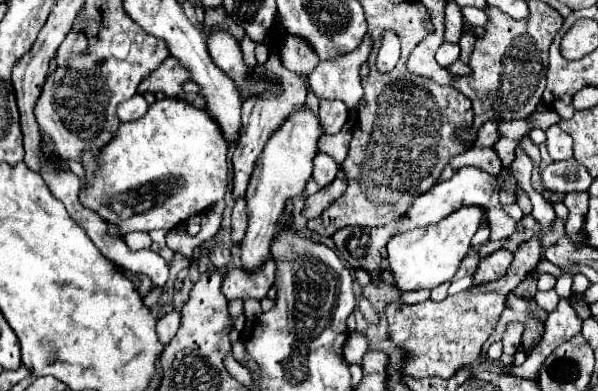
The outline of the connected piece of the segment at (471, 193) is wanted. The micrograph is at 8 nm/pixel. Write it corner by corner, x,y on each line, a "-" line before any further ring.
465,167
465,169
459,169
449,181
443,181
443,183
437,183
433,185
427,193
421,193
413,205
407,209
407,213
403,215
403,221
397,225
397,229
393,231
393,235
401,235
401,233
407,233
411,229
419,229
419,227
427,227
427,225
433,225
437,221
441,221
443,217
451,215
453,211
465,207
465,205
483,205
483,207
496,207
501,206
507,214
515,221
519,222
523,217
523,212
519,206
514,203
511,205
502,205
499,201
499,187
497,187
497,181
495,177
475,169
475,167

